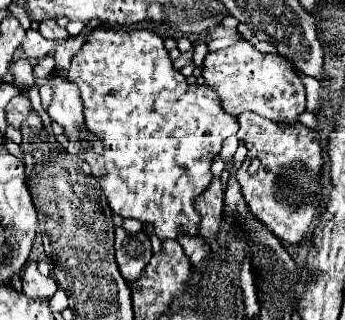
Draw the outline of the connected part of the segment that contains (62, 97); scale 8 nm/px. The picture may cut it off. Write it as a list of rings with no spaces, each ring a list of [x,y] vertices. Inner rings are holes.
[[[51,74],[49,78],[53,80],[53,100],[51,100],[47,114],[51,116],[51,120],[55,120],[57,124],[63,126],[65,136],[69,140],[67,152],[81,156],[87,150],[103,150],[103,142],[99,142],[99,138],[95,138],[83,126],[81,98],[79,98],[77,88],[71,82],[61,80],[55,74]],[[83,140],[89,140],[89,146],[85,146]]]

